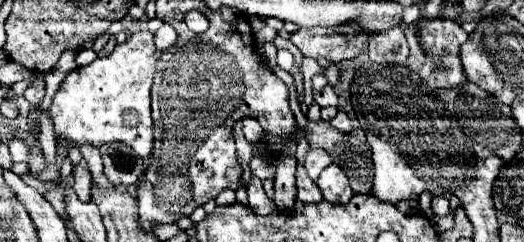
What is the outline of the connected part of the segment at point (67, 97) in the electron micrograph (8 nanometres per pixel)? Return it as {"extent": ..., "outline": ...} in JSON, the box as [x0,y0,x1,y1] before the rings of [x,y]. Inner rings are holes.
{"extent":[49,31,155,163],"outline":[[[137,31],[125,43],[115,45],[115,49],[107,57],[99,57],[87,67],[73,69],[61,83],[59,91],[55,93],[53,105],[49,109],[55,133],[65,135],[75,147],[81,147],[83,143],[99,147],[103,143],[121,141],[131,145],[137,155],[141,155],[143,161],[149,163],[153,149],[153,121],[151,121],[151,99],[149,99],[153,73],[155,73],[155,45],[153,45],[153,33],[149,31]]]}

